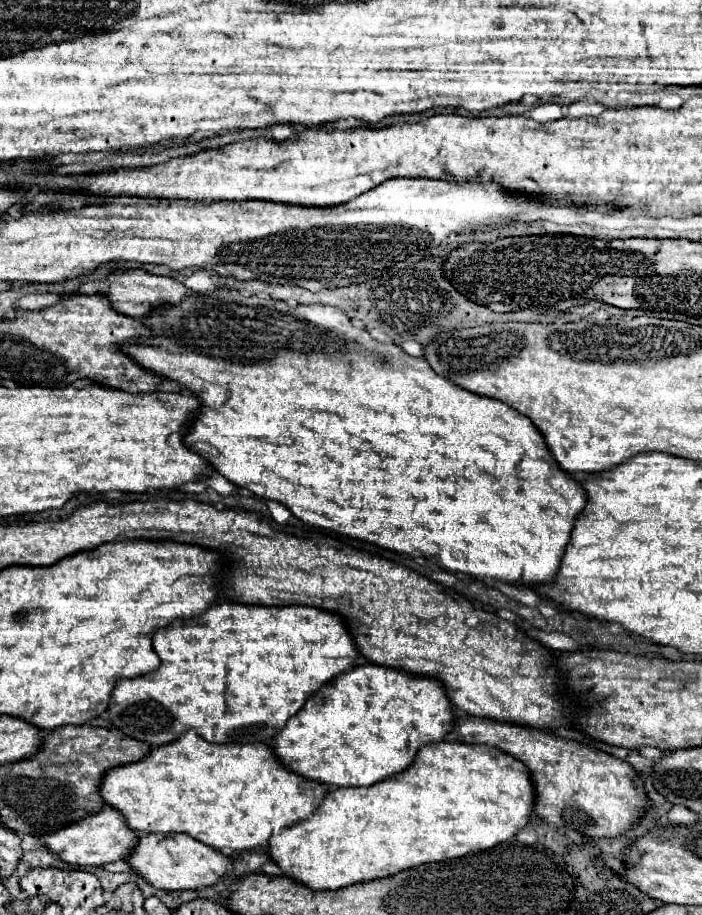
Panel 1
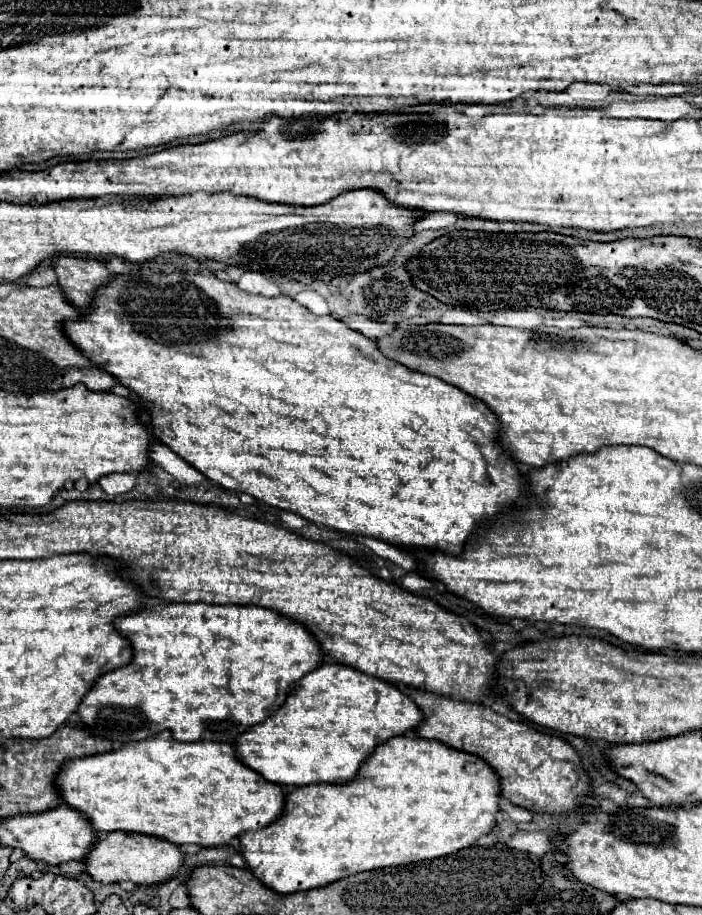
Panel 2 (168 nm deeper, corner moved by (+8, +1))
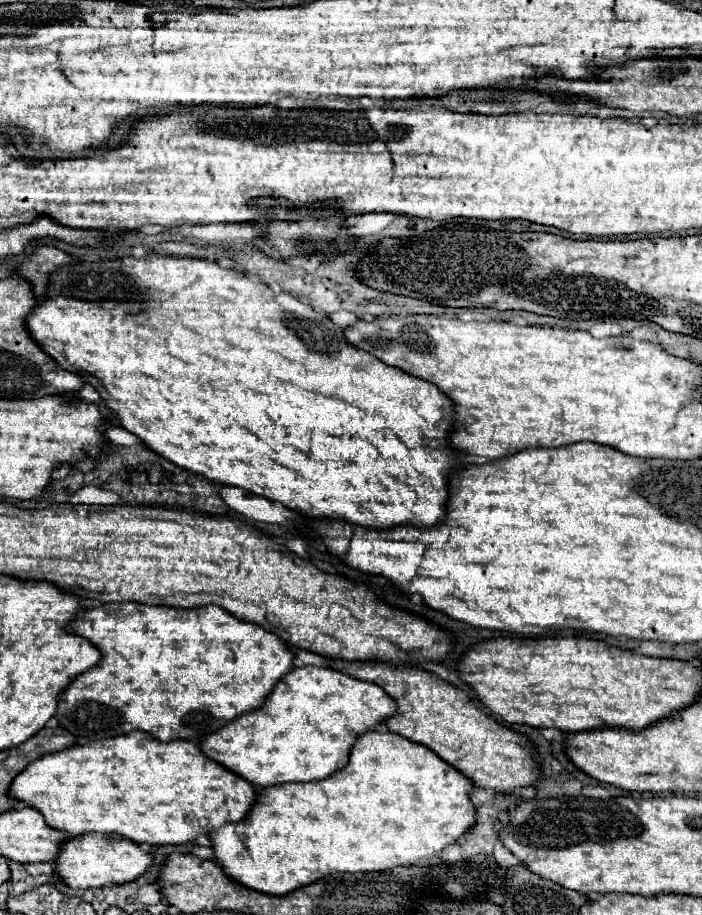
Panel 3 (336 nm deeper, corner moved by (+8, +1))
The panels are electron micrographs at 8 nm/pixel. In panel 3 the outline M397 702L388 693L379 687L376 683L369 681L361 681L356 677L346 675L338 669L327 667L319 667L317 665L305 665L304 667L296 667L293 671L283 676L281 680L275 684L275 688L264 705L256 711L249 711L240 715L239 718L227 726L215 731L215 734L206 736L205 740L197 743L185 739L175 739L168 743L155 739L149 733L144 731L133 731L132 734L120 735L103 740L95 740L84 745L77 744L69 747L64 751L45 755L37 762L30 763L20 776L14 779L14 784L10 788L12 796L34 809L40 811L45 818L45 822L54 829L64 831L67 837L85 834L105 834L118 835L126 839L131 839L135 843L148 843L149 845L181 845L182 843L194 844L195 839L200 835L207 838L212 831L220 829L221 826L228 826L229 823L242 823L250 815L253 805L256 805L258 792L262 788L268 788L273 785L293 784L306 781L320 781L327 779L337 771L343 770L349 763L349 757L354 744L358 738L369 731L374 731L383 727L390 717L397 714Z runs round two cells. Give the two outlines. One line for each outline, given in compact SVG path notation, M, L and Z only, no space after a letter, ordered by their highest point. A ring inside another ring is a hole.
M305 665L283 676L260 709L251 710L227 723L215 734L206 736L200 746L209 759L248 779L258 791L273 785L320 781L343 770L358 738L383 727L390 717L397 714L397 709L397 702L376 683L361 681L331 666Z
M133 731L132 734L120 735L103 740L95 740L84 745L77 744L74 747L69 747L64 751L45 755L37 762L30 763L20 776L14 779L14 784L10 788L12 796L34 809L40 811L45 818L45 822L54 829L64 831L67 837L85 834L105 834L118 835L126 839L131 839L135 843L148 843L149 845L181 845L182 843L194 844L195 839L200 835L205 835L207 838L212 834L212 831L220 829L221 826L228 826L229 823L242 823L250 815L253 810L253 805L256 805L258 790L253 784L249 783L248 779L228 771L227 768L216 763L215 760L209 759L208 755L202 751L200 743L188 741L185 739L175 739L168 743L161 742L155 739L149 733L144 731Z

